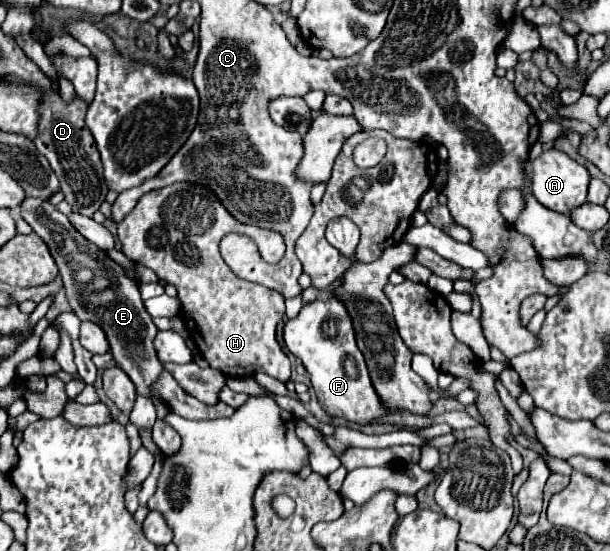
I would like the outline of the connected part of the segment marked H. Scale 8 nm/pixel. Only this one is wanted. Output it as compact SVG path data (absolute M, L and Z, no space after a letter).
M174 183L170 187L150 191L140 199L140 203L132 209L132 213L118 223L118 239L122 243L124 255L130 257L134 263L154 269L160 279L176 287L178 299L182 303L180 315L184 319L184 325L198 347L200 355L208 361L212 369L220 369L228 377L252 377L254 373L262 371L286 383L292 373L290 359L276 341L276 327L284 317L284 297L274 289L244 281L236 277L232 269L228 269L218 251L218 243L226 233L244 233L252 237L258 245L262 259L268 263L278 263L284 257L286 245L284 239L280 239L280 233L236 221L230 213L226 213L216 195L212 195L212 191L204 189L202 185Z

